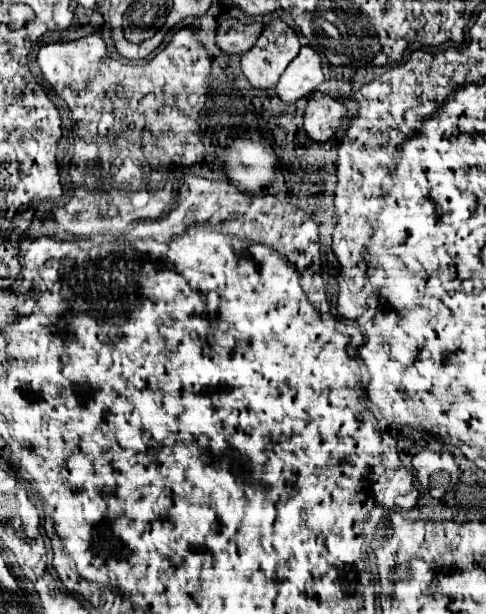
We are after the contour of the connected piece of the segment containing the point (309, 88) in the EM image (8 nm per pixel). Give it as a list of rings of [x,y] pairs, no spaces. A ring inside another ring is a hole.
[[[302,47],[282,73],[276,85],[276,93],[280,99],[292,103],[300,97],[308,97],[320,83],[324,83],[322,59],[312,47]]]

